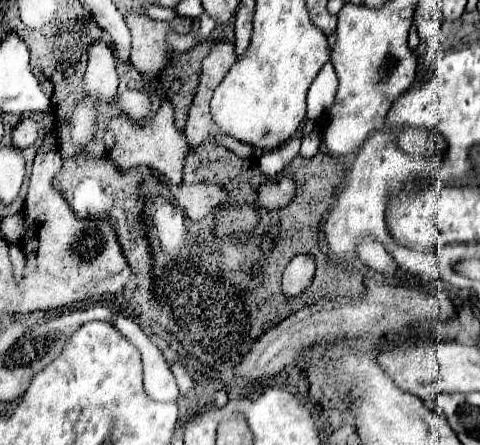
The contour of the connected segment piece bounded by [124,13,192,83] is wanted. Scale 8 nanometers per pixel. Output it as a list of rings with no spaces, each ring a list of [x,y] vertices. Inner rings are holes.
[[[128,13],[124,21],[132,35],[132,64],[125,64],[125,67],[134,65],[135,69],[143,74],[144,82],[157,82],[155,76],[158,76],[159,67],[166,67],[174,57],[166,35],[170,31],[176,31],[180,35],[190,33],[192,19],[176,17],[172,22],[168,22],[148,19],[142,13]]]

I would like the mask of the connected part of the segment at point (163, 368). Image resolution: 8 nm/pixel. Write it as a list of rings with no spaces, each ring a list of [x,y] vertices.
[[[116,317],[116,329],[138,347],[142,353],[144,361],[144,389],[146,393],[156,399],[156,401],[174,401],[178,399],[178,385],[174,375],[170,373],[160,349],[146,337],[140,327],[126,319],[126,317]]]

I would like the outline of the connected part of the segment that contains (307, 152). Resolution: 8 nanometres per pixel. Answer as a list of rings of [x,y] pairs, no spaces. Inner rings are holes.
[[[314,129],[310,135],[302,137],[302,147],[300,147],[300,155],[304,157],[314,157],[320,149],[320,143],[322,143],[322,131],[320,129]]]

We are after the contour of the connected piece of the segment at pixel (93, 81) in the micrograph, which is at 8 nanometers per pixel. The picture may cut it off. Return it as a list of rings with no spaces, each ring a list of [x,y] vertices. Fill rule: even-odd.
[[[96,41],[92,45],[92,65],[88,69],[88,75],[82,81],[84,93],[92,95],[92,89],[100,89],[100,95],[96,99],[107,101],[116,97],[116,87],[118,87],[118,75],[116,75],[116,57],[110,45]],[[92,71],[92,77],[90,77]],[[100,85],[100,87],[94,87]]]

